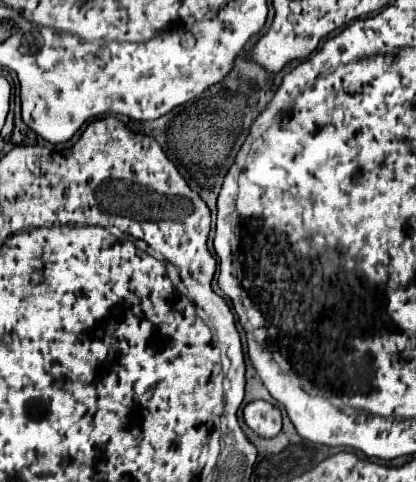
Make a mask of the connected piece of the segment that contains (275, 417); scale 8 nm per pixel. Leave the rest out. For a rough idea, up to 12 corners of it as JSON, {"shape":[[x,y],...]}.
{"shape":[[251,401],[243,419],[261,437],[275,437],[281,413],[267,401]]}

